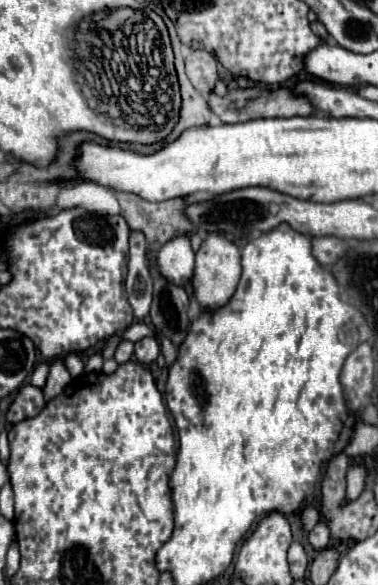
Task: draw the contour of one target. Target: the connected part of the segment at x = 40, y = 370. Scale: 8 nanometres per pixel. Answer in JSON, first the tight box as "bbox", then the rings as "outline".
{"bbox":[30,363,48,389],"outline":[[[42,363],[42,365],[38,365],[38,367],[34,369],[30,383],[32,383],[34,387],[40,387],[40,389],[42,389],[42,387],[46,385],[46,377],[48,377],[48,365]]]}

